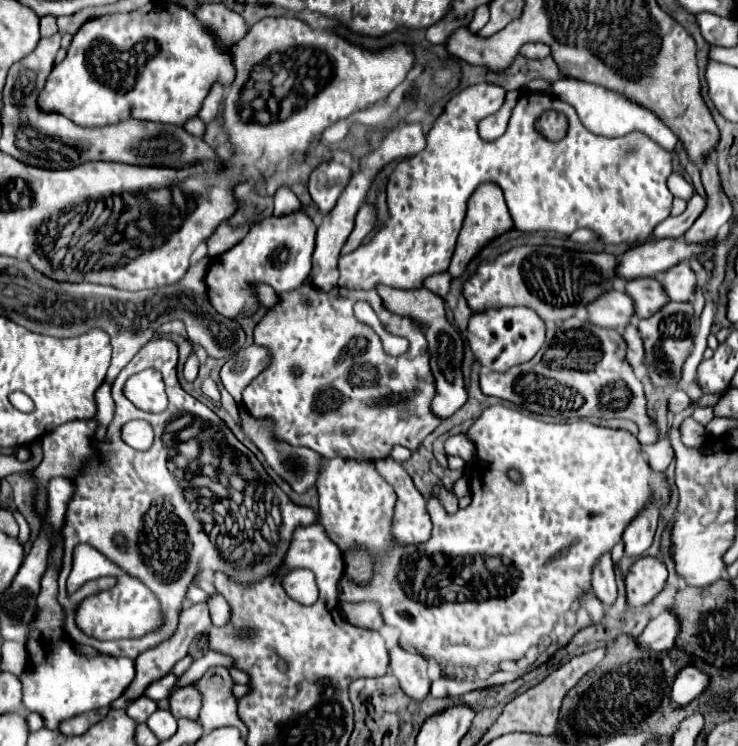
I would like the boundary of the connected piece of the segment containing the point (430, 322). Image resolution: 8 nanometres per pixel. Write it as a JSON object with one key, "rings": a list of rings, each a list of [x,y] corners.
{"rings":[[[376,287],[384,307],[388,307],[388,311],[402,315],[402,317],[410,317],[414,323],[420,325],[420,329],[424,331],[428,345],[430,345],[430,369],[434,373],[436,379],[436,395],[430,403],[432,413],[438,419],[448,419],[452,413],[456,413],[456,409],[462,407],[462,403],[466,401],[466,389],[464,389],[464,377],[460,371],[460,363],[462,363],[462,337],[458,335],[458,329],[454,325],[448,323],[444,301],[442,297],[438,297],[436,293],[420,287],[420,289],[394,289],[394,287]]]}

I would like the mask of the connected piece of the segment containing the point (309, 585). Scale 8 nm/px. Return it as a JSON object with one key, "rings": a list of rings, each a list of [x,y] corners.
{"rings":[[[302,569],[290,571],[288,575],[284,575],[282,585],[286,593],[302,605],[312,605],[318,599],[318,587],[314,583],[312,571],[302,571]]]}

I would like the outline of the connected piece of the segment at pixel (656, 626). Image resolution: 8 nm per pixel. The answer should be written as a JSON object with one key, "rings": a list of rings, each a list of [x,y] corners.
{"rings":[[[662,611],[658,617],[650,619],[642,635],[636,639],[636,645],[644,651],[666,651],[674,645],[674,639],[678,635],[678,619],[670,611]]]}

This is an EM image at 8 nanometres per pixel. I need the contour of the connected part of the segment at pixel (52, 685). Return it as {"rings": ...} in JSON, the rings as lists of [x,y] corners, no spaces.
{"rings":[[[62,543],[54,547],[48,561],[48,571],[42,579],[42,589],[38,595],[38,615],[32,621],[30,635],[28,635],[28,657],[30,657],[30,671],[22,673],[22,687],[24,687],[24,707],[28,711],[36,711],[44,717],[48,729],[58,729],[64,719],[74,715],[94,711],[100,707],[110,707],[114,699],[118,699],[124,689],[134,679],[134,661],[124,657],[82,657],[72,641],[64,633],[64,613],[60,611],[58,603],[58,571],[62,565]]]}

